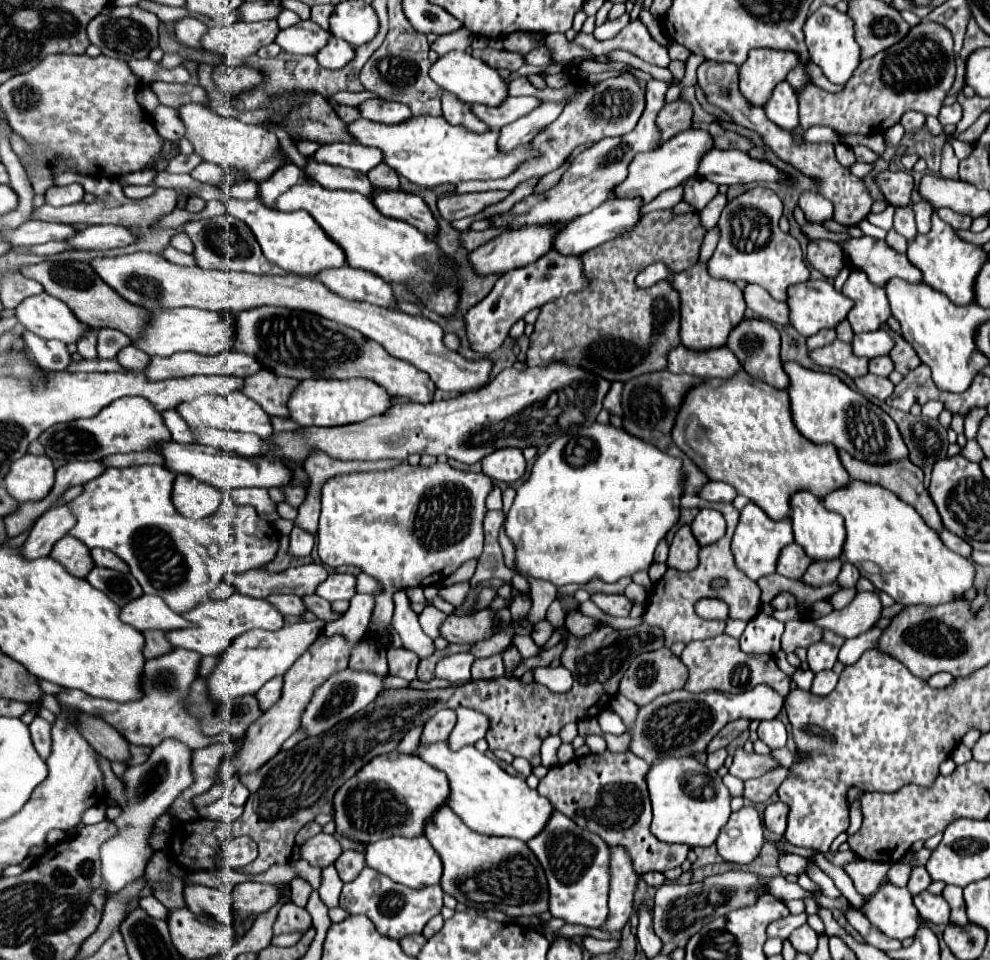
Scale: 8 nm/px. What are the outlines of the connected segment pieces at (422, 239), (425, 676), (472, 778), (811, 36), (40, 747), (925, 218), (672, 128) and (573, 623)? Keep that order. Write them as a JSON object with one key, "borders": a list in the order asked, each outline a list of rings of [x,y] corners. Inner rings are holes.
{"borders":[[[[284,163],[284,167],[280,167],[280,171],[272,175],[272,179],[258,183],[258,199],[266,207],[280,211],[308,211],[324,229],[324,233],[328,233],[328,237],[342,247],[342,251],[346,253],[346,263],[350,267],[370,271],[388,283],[408,283],[428,309],[440,315],[454,315],[458,305],[456,287],[450,285],[450,281],[442,283],[440,287],[430,285],[432,281],[438,281],[440,275],[452,275],[450,263],[440,263],[438,245],[416,227],[398,219],[384,217],[368,197],[354,191],[324,189],[316,181],[308,179],[298,165]]],[[[444,649],[444,651],[436,651],[436,653],[432,653],[432,657],[428,657],[428,659],[422,659],[419,662],[417,669],[417,678],[420,681],[428,682],[432,677],[434,677],[434,665],[442,659],[442,657],[446,657],[446,655],[450,655],[452,651],[450,649]]],[[[448,741],[434,745],[418,743],[414,753],[438,771],[446,773],[450,785],[448,807],[452,807],[452,811],[478,833],[528,841],[544,829],[554,811],[548,799],[544,799],[536,789],[528,787],[526,779],[506,773],[496,761],[492,761],[486,753],[480,753],[474,745],[464,745],[462,749],[452,751]]],[[[822,5],[818,11],[814,11],[806,25],[804,25],[804,39],[812,57],[812,63],[816,63],[818,67],[822,67],[824,75],[832,81],[832,83],[840,83],[844,85],[854,69],[860,63],[860,47],[854,39],[854,23],[846,13],[840,13],[836,7],[830,5]]],[[[36,715],[34,721],[30,723],[30,737],[38,755],[46,759],[50,755],[50,723],[44,721],[40,715]]],[[[921,200],[920,203],[912,205],[914,213],[916,213],[916,225],[918,225],[918,233],[928,233],[930,231],[930,215],[932,215],[932,205],[928,201]]],[[[674,101],[668,103],[660,115],[656,117],[656,125],[660,127],[660,143],[668,141],[672,135],[678,135],[680,131],[686,131],[692,125],[692,109],[688,103]]],[[[574,611],[574,613],[570,613],[566,617],[566,627],[568,627],[568,631],[576,631],[578,637],[584,637],[584,635],[596,631],[598,629],[598,623],[594,619],[582,615],[580,611]]]]}

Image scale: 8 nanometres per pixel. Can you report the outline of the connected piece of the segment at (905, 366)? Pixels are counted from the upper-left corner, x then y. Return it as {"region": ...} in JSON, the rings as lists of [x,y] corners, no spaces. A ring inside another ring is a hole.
{"region":[[[884,325],[882,329],[888,331],[888,333],[894,337],[894,341],[896,341],[896,347],[894,347],[892,353],[890,353],[894,365],[896,365],[896,371],[902,373],[902,375],[908,375],[910,371],[914,371],[914,369],[922,363],[920,357],[916,355],[916,351],[914,351],[914,349],[912,349],[904,339],[902,339],[902,337],[898,337],[894,331],[890,331],[888,325]]]}

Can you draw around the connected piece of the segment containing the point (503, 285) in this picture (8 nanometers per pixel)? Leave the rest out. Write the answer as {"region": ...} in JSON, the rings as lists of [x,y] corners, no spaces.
{"region":[[[554,249],[526,267],[520,267],[502,275],[496,281],[494,289],[480,303],[470,307],[464,315],[464,329],[466,329],[470,349],[484,357],[490,355],[504,343],[510,327],[516,321],[520,321],[528,311],[542,307],[544,303],[550,303],[552,299],[580,291],[586,285],[588,285],[588,279],[584,277],[580,269],[580,257],[564,257]]]}

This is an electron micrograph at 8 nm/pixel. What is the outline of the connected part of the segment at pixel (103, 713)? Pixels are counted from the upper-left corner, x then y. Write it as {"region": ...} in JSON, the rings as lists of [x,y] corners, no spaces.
{"region":[[[174,649],[168,655],[162,655],[158,659],[150,659],[144,665],[144,675],[142,675],[142,699],[130,701],[130,703],[116,703],[116,701],[106,701],[106,699],[94,699],[82,691],[76,689],[64,689],[56,699],[62,705],[68,705],[76,711],[82,713],[94,713],[96,717],[106,719],[112,727],[118,727],[118,733],[128,739],[132,745],[148,745],[156,747],[164,739],[176,737],[192,750],[208,747],[216,743],[220,737],[206,737],[200,733],[200,727],[196,719],[184,709],[184,701],[190,689],[190,683],[198,677],[198,663],[200,655],[188,649]]]}

